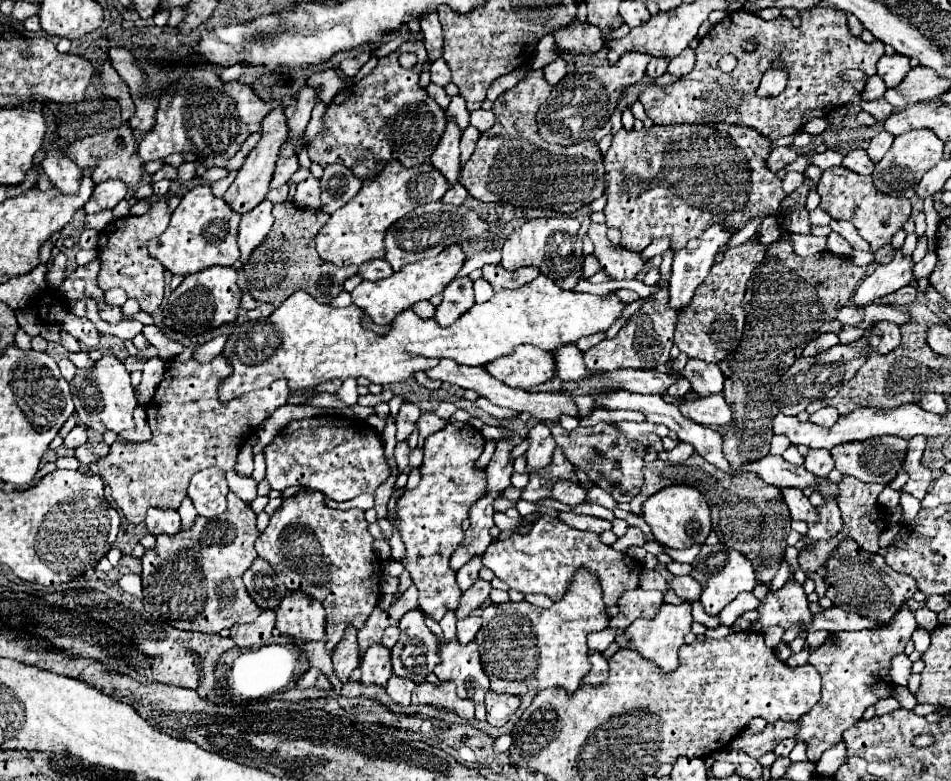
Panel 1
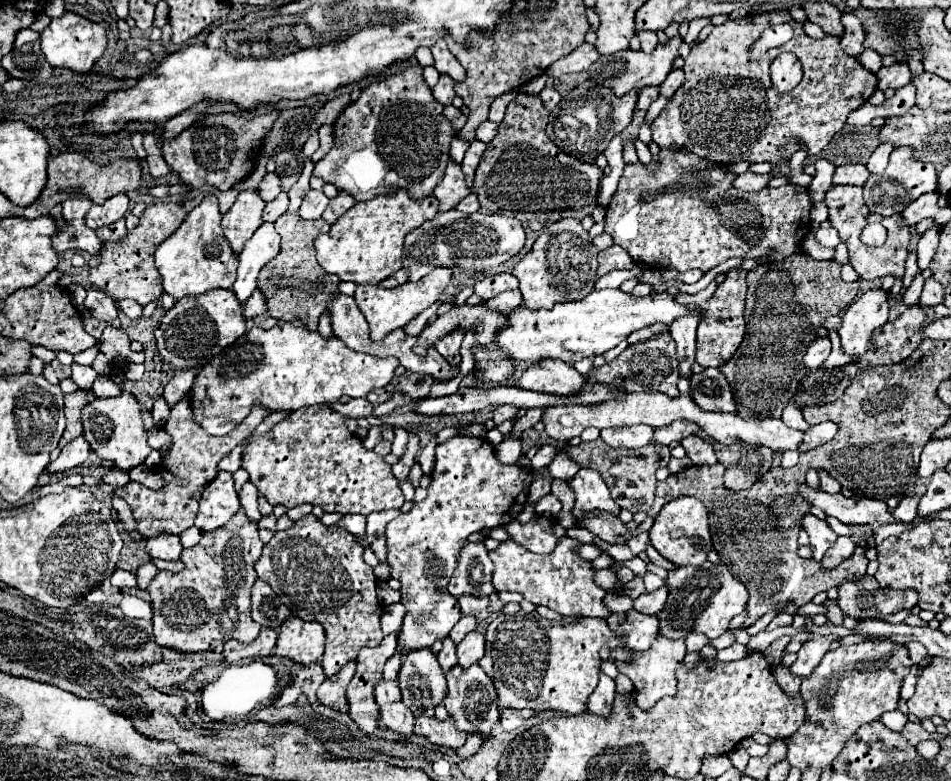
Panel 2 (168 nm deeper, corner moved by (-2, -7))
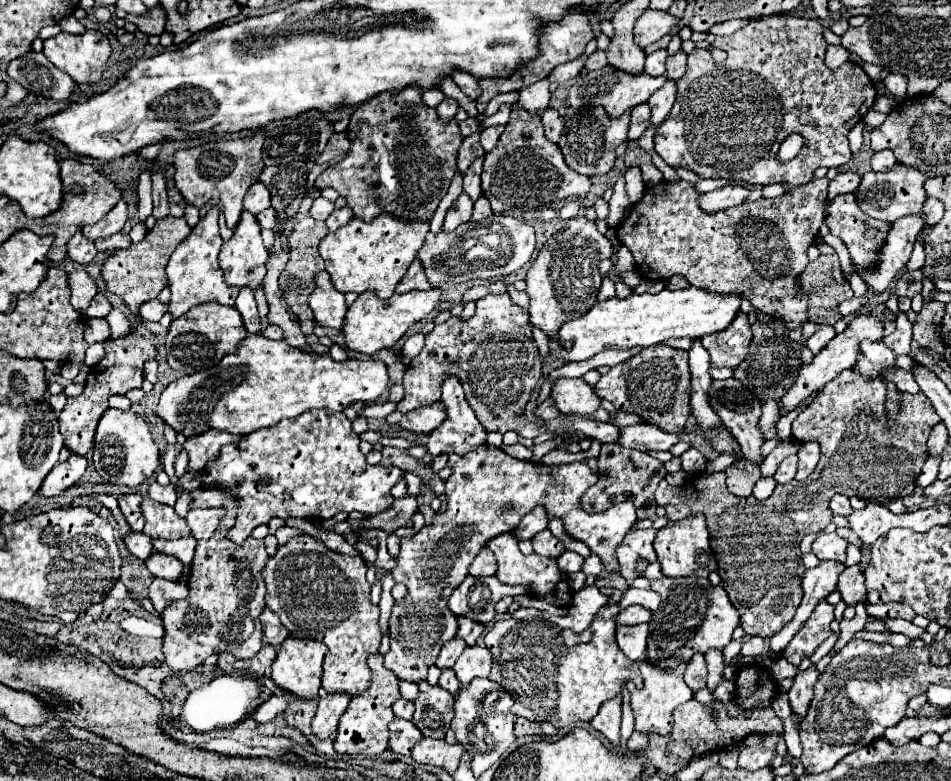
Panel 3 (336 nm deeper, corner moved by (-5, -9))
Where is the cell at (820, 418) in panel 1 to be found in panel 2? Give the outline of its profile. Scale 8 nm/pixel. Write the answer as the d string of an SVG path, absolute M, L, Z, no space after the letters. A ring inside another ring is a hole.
M823 421L823 423L817 423L817 425L809 427L809 429L805 431L807 445L803 445L803 449L799 449L799 451L809 451L809 449L813 449L813 447L819 447L819 445L831 441L837 431L839 431L839 427L837 427L833 421Z

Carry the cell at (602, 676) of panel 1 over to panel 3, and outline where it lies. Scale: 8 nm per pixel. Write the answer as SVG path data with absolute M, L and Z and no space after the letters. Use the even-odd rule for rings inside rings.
M612 699L610 703L604 703L598 711L598 715L590 721L590 725L600 731L614 747L620 739L620 715L622 715L622 699Z

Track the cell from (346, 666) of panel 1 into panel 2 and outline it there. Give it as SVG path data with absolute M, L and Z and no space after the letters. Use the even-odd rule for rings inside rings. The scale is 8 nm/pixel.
M355 659L347 661L347 665L343 665L343 669L339 669L339 673L335 673L333 677L327 677L323 681L323 685L317 689L319 703L345 713L347 711L345 691L347 691L347 685L349 685L353 673L355 673Z

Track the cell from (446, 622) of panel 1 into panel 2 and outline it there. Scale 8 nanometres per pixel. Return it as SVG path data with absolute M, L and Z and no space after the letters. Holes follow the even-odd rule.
M445 637L445 639L443 639L443 649L439 651L437 659L439 659L441 667L445 669L445 673L447 673L447 669L451 669L451 665L455 665L455 663L457 663L455 647L457 647L457 645L453 643L453 639L451 639L451 637Z

